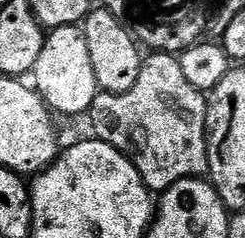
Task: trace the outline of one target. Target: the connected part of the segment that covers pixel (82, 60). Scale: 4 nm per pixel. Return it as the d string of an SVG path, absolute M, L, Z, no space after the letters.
M69 25L46 33L40 59L36 59L32 85L55 114L67 113L70 117L76 116L77 113L89 114L100 90L96 83L96 75L92 71L92 59L88 55L88 39L84 39L79 26Z

